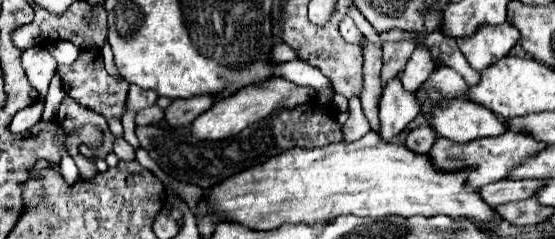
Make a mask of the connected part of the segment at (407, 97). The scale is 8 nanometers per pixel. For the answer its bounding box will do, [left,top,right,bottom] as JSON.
[378,78,420,140]

